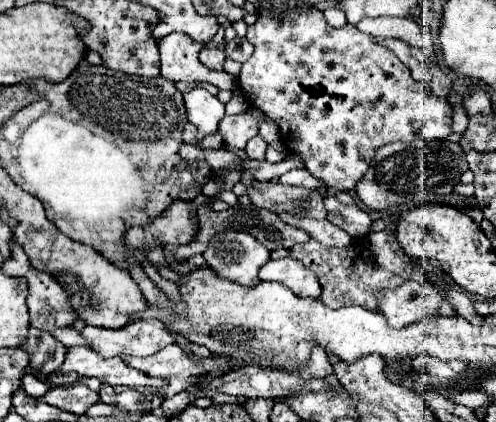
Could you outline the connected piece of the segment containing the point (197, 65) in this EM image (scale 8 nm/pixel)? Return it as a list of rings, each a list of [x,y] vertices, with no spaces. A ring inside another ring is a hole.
[[[168,34],[158,42],[160,48],[161,75],[168,80],[190,80],[190,82],[208,82],[220,90],[234,90],[234,78],[228,72],[216,72],[206,68],[198,60],[202,46],[192,42],[186,34]]]

